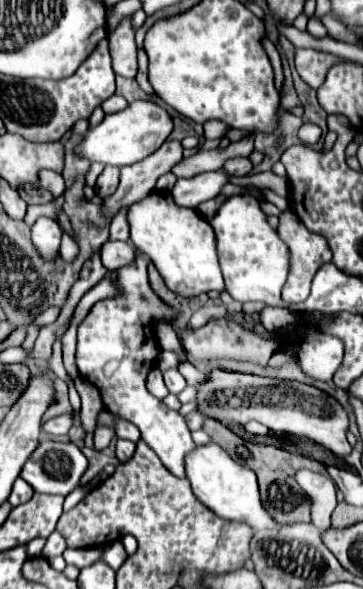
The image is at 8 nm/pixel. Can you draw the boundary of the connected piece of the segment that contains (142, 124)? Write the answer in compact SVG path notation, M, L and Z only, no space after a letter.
M148 99L132 101L124 111L106 115L98 127L90 129L84 135L84 141L78 145L78 153L82 157L88 157L90 161L100 161L106 165L116 165L116 167L134 165L146 159L150 153L154 153L168 139L172 127L174 127L172 117L166 113L166 109L162 109L154 101Z

